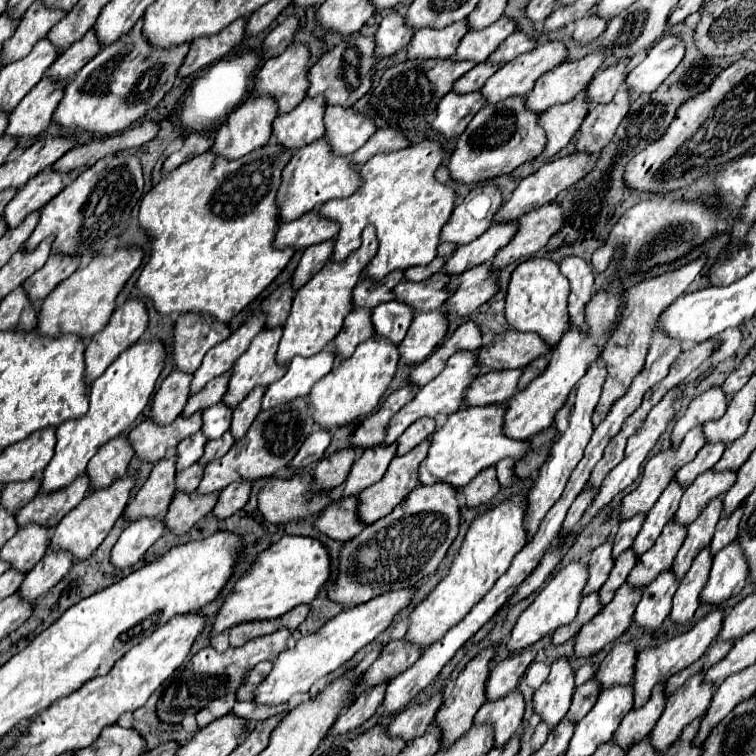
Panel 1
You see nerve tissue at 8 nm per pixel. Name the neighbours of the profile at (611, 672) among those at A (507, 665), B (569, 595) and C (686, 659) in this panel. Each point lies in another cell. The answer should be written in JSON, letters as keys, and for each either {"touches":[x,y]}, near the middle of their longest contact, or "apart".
{"A":"apart","B":"apart","C":{"touches":[634,666]}}

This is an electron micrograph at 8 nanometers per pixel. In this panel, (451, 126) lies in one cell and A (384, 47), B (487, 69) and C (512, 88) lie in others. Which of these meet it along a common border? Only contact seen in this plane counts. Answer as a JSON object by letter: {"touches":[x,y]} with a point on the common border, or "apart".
{"A":"apart","B":{"touches":[465,92]},"C":{"touches":[483,94]}}

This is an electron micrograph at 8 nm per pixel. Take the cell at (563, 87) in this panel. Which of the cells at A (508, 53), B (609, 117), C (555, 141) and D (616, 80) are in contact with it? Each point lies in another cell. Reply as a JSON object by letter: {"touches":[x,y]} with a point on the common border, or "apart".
{"A":"apart","B":"apart","C":{"touches":[562,102]},"D":{"touches":[591,79]}}

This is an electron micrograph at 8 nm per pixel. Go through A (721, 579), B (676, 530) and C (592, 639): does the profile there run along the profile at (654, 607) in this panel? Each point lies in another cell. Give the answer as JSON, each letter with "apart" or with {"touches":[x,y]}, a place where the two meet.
{"A":"apart","B":{"touches":[657,576]},"C":{"touches":[637,605]}}

